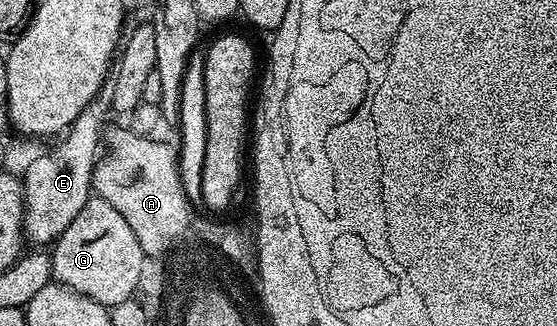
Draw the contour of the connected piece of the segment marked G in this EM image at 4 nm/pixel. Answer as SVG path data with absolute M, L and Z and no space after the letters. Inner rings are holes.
M95 195L88 198L86 207L82 207L74 223L62 231L50 252L53 278L105 307L122 303L122 299L137 292L135 289L140 285L146 264L142 247L138 239L134 239L134 231L130 231L130 223L126 223L106 199Z

